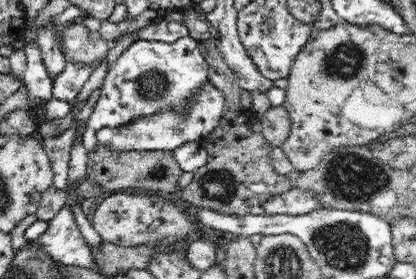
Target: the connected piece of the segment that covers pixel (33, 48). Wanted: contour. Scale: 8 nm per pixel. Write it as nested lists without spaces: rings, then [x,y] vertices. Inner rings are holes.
[[[36,41],[25,44],[23,52],[28,63],[26,63],[26,69],[21,77],[29,91],[29,103],[31,105],[27,113],[30,120],[36,124],[36,127],[39,127],[42,122],[48,121],[41,109],[53,97],[52,86],[54,82],[49,78],[48,71],[45,70],[41,49]]]

